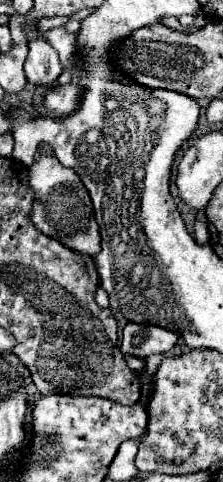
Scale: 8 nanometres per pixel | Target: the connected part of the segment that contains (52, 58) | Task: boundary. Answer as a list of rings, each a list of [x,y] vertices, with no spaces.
[[[33,40],[25,60],[27,82],[35,86],[51,86],[57,82],[61,72],[63,68],[59,64],[59,56],[55,56],[55,50],[45,40]]]

